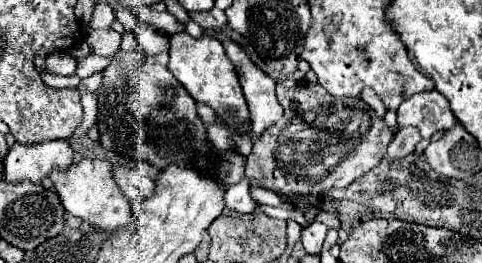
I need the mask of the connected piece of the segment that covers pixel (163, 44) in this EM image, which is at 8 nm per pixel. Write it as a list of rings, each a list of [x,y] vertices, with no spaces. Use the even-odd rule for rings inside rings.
[[[151,24],[137,26],[134,34],[137,42],[147,54],[161,54],[169,50],[169,36],[165,36],[161,30],[157,32],[157,28]]]

